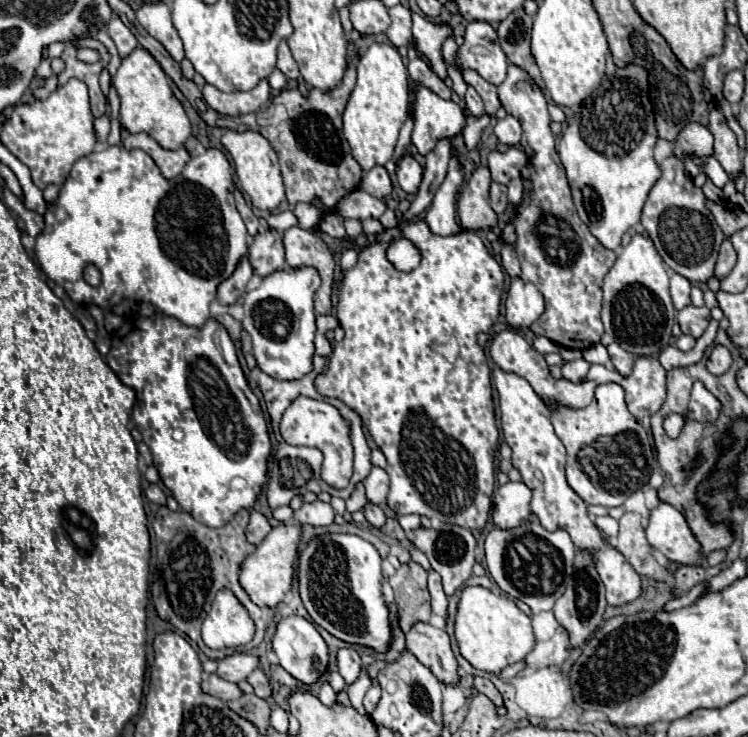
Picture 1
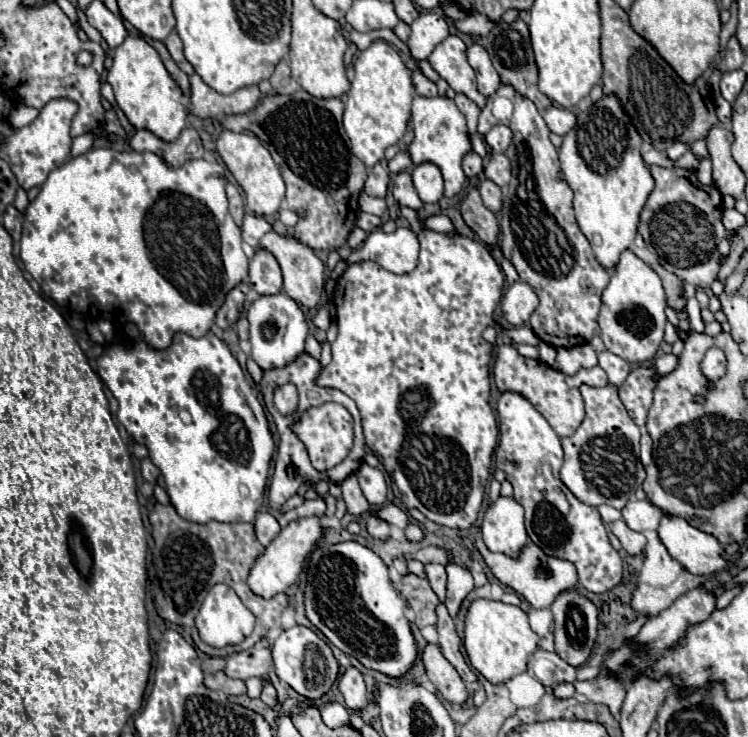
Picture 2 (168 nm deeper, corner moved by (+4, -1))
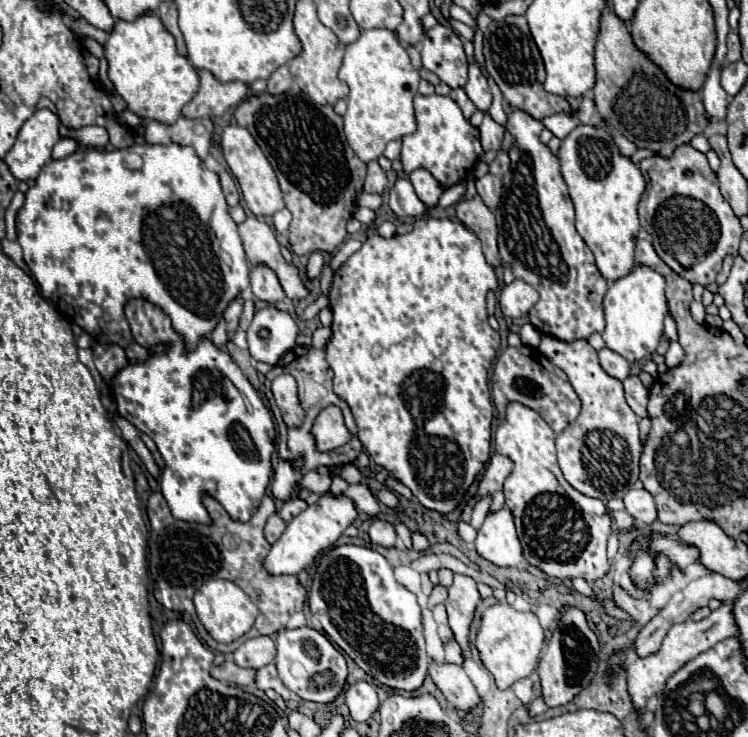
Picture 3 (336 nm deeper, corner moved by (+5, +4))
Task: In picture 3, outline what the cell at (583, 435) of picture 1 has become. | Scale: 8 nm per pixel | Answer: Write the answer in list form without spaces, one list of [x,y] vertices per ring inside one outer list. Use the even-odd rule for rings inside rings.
[[[541,335],[541,343],[539,343],[539,351],[559,369],[563,369],[569,377],[569,383],[573,385],[575,393],[581,399],[581,413],[579,417],[567,425],[555,439],[557,445],[557,457],[559,457],[559,467],[565,475],[565,479],[583,495],[589,497],[597,497],[601,501],[611,501],[615,497],[623,497],[631,485],[639,479],[639,455],[643,451],[641,439],[639,439],[639,419],[637,415],[631,411],[631,407],[625,401],[623,395],[623,385],[621,381],[607,377],[605,371],[599,365],[597,359],[597,351],[587,343],[587,341],[573,341],[573,343],[561,343],[561,339],[553,339],[551,335]]]

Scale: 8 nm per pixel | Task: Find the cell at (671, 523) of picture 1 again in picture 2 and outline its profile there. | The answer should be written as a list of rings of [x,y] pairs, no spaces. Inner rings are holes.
[[[662,514],[658,536],[668,554],[692,574],[716,574],[728,566],[718,540],[706,532],[698,532],[684,518]]]

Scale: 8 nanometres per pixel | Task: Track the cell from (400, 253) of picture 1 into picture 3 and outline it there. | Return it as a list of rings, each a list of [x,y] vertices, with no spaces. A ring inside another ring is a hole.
[[[417,95],[415,97],[415,117],[417,131],[409,137],[403,137],[401,163],[403,171],[411,173],[413,169],[427,169],[443,187],[451,187],[457,181],[463,181],[475,167],[483,149],[479,143],[479,129],[473,127],[453,103],[451,97],[441,95]]]

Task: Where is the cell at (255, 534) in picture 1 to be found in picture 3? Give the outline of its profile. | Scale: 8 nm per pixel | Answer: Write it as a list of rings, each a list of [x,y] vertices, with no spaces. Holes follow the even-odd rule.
[[[271,515],[265,525],[265,539],[269,543],[275,543],[283,535],[283,531],[285,531],[285,521],[279,515]]]

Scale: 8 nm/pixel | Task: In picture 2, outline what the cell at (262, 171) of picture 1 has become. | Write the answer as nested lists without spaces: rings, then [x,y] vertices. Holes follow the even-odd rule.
[[[224,130],[218,136],[216,150],[220,152],[224,164],[228,166],[228,170],[232,172],[236,182],[242,186],[248,208],[258,216],[276,214],[284,200],[284,180],[278,172],[278,166],[274,164],[270,152],[262,146],[262,142],[254,134],[236,134],[236,132]]]

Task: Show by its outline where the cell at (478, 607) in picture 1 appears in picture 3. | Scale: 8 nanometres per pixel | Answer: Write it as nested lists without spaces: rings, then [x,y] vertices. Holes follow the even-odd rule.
[[[497,603],[483,613],[481,627],[477,633],[477,649],[483,665],[493,673],[499,689],[509,689],[515,681],[531,677],[539,663],[539,653],[545,641],[543,627],[533,613],[515,611],[507,603]]]

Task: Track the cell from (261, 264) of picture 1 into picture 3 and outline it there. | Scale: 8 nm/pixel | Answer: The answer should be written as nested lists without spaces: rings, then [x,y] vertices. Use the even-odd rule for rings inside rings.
[[[269,267],[251,269],[251,291],[257,299],[265,303],[275,303],[275,301],[285,299],[285,293],[281,291],[281,285],[277,283],[277,275],[273,275]]]

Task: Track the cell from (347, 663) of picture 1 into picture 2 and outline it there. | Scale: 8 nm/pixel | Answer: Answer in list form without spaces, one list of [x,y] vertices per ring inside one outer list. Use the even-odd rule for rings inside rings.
[[[354,666],[346,668],[346,672],[338,680],[338,686],[340,686],[340,692],[350,710],[362,710],[366,706],[366,702],[368,702],[366,686],[364,686],[362,674]]]

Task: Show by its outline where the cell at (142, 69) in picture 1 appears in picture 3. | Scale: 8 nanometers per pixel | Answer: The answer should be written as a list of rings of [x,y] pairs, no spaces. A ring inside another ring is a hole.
[[[143,13],[135,21],[115,19],[115,27],[105,45],[105,57],[115,91],[127,101],[127,107],[143,119],[175,123],[183,105],[189,103],[199,89],[199,71],[187,57],[177,53],[175,37],[155,13]]]

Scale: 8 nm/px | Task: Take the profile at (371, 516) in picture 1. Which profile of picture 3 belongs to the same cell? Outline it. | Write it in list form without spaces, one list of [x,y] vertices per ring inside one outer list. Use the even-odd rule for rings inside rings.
[[[377,519],[369,527],[369,537],[371,537],[371,543],[375,543],[375,545],[393,547],[395,539],[397,539],[397,533],[395,533],[395,529],[393,529],[391,523]]]

